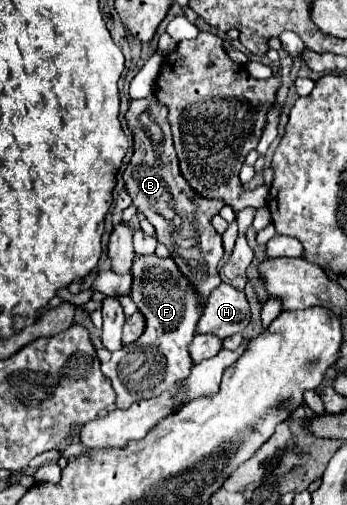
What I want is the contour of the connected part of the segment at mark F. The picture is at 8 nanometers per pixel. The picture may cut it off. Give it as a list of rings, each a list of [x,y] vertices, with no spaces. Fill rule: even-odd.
[[[156,253],[136,255],[130,273],[132,273],[130,297],[136,303],[138,311],[144,315],[146,327],[144,327],[144,333],[134,343],[124,345],[120,351],[114,351],[112,359],[108,363],[102,363],[102,373],[112,381],[112,387],[116,391],[116,407],[118,409],[128,409],[132,403],[156,397],[162,391],[174,391],[176,389],[174,383],[178,379],[184,379],[186,375],[190,375],[190,367],[194,363],[188,353],[188,343],[196,335],[196,323],[198,323],[202,309],[204,309],[202,297],[192,287],[192,283],[178,271],[178,265],[170,257],[162,259]]]

